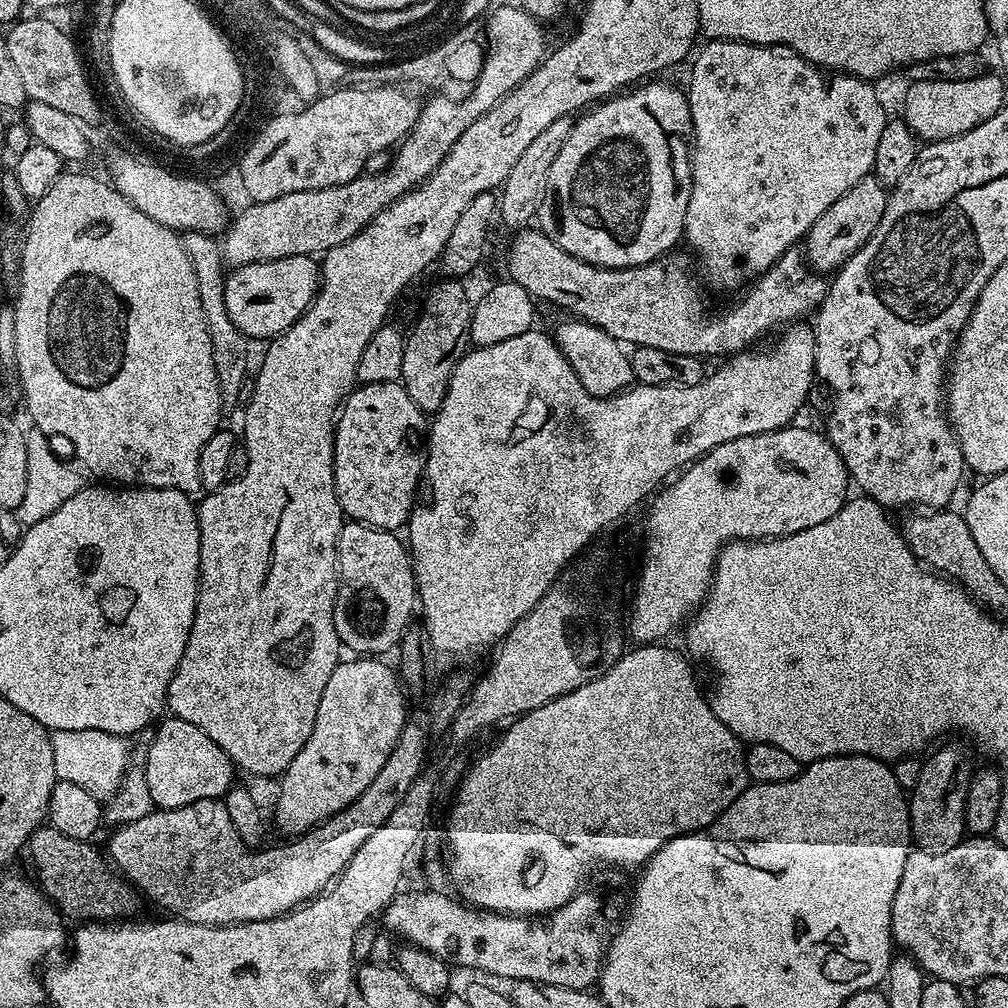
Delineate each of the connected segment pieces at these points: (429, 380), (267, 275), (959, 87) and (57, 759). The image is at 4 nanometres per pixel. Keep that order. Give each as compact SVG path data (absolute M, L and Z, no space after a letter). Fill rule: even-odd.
M443 278L424 296L424 305L420 308L420 317L407 333L402 354L402 374L400 380L404 385L406 394L410 394L410 402L418 406L425 414L434 414L442 406L446 392L450 386L450 378L456 369L456 363L469 351L471 334L471 316L473 301L468 301L468 292L463 288L461 281L456 278Z
M287 256L263 264L242 264L227 273L226 312L249 341L271 341L283 334L311 304L320 287L320 264L311 256Z
M985 74L978 78L966 78L966 82L946 82L945 80L914 80L904 92L904 112L902 118L910 126L917 138L924 142L954 138L966 134L986 118L990 118L999 108L1005 107L1004 84L999 75Z
M93 726L90 730L62 730L52 732L54 746L54 770L57 780L74 782L90 794L94 794L102 802L115 796L124 780L124 774L130 767L128 761L128 740L116 735L115 732L106 732L103 727Z

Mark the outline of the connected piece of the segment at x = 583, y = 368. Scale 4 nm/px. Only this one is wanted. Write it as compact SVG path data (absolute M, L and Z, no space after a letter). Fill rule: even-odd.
M564 318L554 331L556 345L570 362L574 374L578 374L578 382L586 386L592 396L614 396L624 391L633 383L632 361L629 353L622 347L620 341L610 338L606 330L588 324L584 320Z

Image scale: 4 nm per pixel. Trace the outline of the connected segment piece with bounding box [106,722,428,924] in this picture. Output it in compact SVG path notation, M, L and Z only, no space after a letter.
M405 723L394 750L390 750L390 758L386 758L386 766L378 770L378 778L366 786L364 793L337 816L317 824L310 832L297 835L293 844L284 844L281 848L265 847L263 850L249 848L242 842L238 830L234 830L234 822L230 822L230 814L226 814L223 799L213 798L195 800L177 808L153 810L132 824L119 825L108 840L107 859L147 899L149 896L158 907L169 908L173 917L187 920L190 924L245 924L285 916L319 896L342 874L350 858L358 854L362 842L366 842L366 838L370 838L370 834L374 834L374 830L382 827L390 814L394 814L398 802L406 798L406 790L410 790L420 777L424 755L428 752L428 732L422 725L412 723Z

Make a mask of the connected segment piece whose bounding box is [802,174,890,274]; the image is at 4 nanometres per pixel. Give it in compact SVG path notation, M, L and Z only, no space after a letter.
M875 174L864 176L814 226L810 226L807 236L802 241L802 255L813 272L821 274L835 273L860 247L867 242L870 234L878 230L878 222L882 222L882 214L886 214L886 206L890 192L886 185Z

